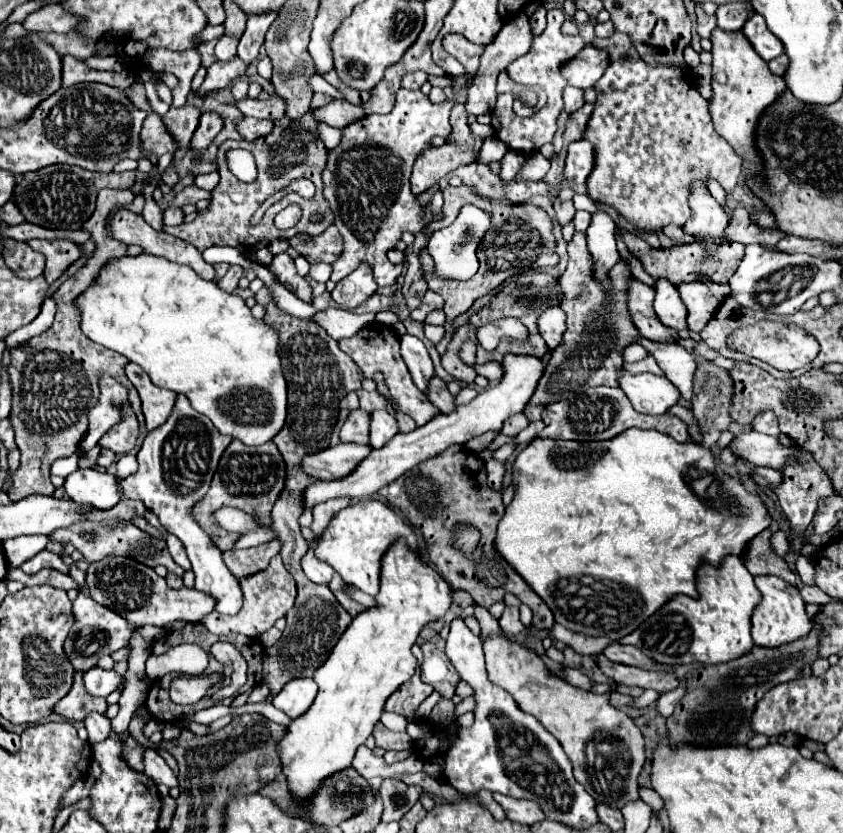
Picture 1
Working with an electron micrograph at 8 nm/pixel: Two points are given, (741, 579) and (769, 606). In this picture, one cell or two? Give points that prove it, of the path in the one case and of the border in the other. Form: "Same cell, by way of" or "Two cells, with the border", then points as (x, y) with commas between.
Two cells, with the border (754, 576), (756, 587), (761, 593), (761, 601), (756, 605), (751, 618), (751, 636), (755, 645)

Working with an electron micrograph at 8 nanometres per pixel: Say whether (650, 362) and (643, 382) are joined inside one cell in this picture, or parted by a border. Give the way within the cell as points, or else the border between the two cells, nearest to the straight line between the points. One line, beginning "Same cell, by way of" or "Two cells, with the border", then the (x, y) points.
Two cells, with the border (627, 367), (631, 372), (633, 372), (633, 374), (648, 372), (653, 373), (654, 375), (665, 376)

